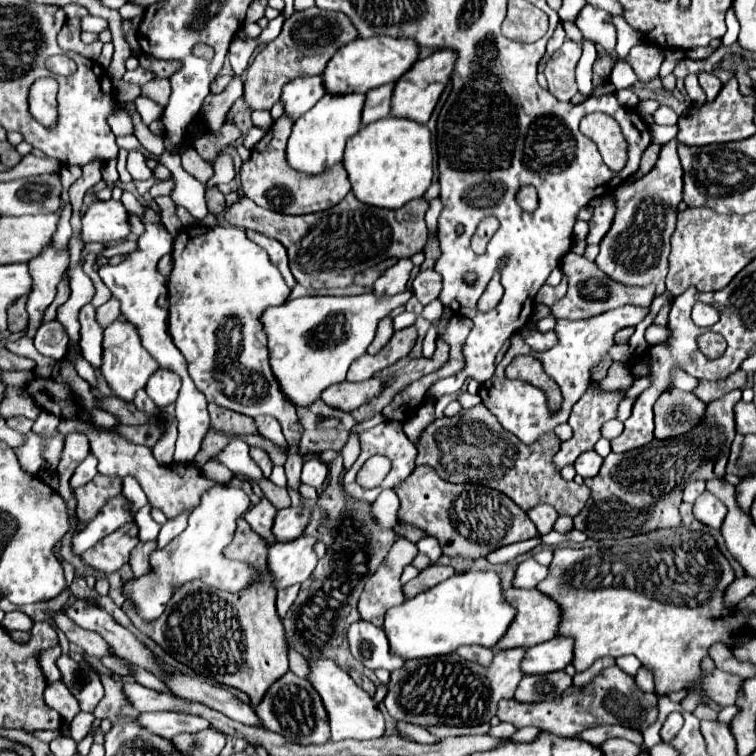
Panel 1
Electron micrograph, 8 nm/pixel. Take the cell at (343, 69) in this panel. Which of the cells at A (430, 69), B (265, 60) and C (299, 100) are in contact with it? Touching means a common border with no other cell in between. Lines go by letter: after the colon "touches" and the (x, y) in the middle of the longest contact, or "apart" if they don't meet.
A: touches (406, 72)
B: touches (335, 53)
C: touches (323, 83)

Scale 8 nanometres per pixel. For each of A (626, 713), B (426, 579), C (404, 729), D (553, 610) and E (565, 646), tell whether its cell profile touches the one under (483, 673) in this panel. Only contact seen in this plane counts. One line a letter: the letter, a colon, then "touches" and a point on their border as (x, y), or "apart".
A: touches (499, 703)
B: apart
C: touches (412, 723)
D: touches (510, 648)
E: touches (521, 661)

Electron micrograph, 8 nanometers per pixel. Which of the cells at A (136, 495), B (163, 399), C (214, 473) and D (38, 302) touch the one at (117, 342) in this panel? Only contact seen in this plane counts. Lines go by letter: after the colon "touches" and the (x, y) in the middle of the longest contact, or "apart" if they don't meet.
A: apart
B: touches (150, 376)
C: apart
D: apart

